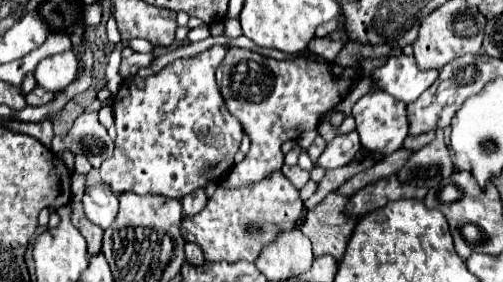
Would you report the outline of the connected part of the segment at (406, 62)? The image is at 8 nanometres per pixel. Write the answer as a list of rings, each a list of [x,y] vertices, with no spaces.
[[[407,55],[389,57],[387,63],[373,73],[373,79],[379,79],[379,87],[403,103],[415,101],[437,77],[437,69],[419,69],[415,59]]]

